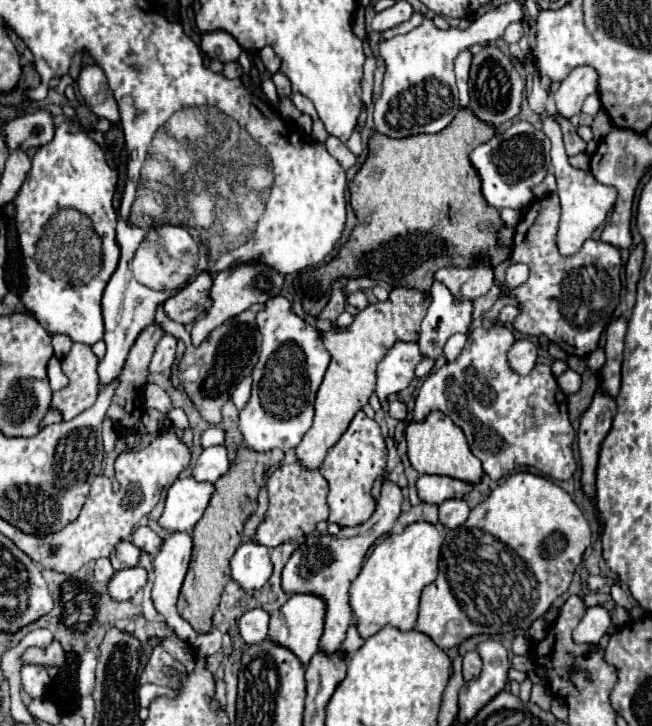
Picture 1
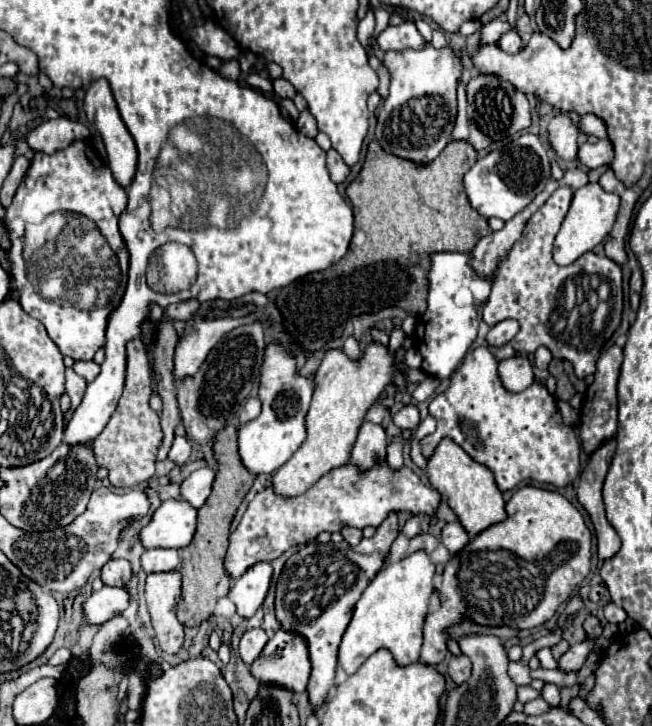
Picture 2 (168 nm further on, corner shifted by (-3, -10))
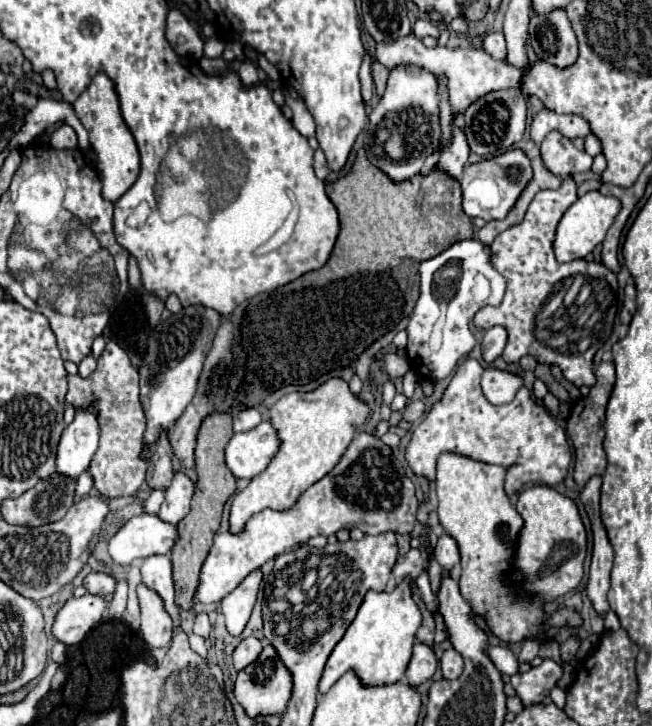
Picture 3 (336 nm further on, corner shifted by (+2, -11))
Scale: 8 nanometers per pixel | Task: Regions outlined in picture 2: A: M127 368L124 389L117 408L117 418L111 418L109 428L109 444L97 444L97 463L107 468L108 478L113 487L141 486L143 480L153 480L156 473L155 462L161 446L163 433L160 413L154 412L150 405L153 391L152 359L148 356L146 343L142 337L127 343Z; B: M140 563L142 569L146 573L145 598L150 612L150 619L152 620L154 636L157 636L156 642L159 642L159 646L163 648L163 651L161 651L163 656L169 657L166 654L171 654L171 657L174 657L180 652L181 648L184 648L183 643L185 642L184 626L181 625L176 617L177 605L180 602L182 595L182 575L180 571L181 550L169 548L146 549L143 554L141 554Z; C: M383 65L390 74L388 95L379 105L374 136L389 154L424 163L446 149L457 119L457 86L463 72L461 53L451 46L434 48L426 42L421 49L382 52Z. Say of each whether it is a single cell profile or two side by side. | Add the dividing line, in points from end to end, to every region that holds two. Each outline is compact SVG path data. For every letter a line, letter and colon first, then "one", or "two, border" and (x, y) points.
A: one
B: two, border (179, 569), (156, 571), (146, 575)
C: one

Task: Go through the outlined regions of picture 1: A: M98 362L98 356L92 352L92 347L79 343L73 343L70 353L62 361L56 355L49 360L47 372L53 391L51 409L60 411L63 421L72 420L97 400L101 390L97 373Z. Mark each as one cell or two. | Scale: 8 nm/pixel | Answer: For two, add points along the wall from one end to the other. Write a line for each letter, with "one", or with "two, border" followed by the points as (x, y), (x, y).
A: two, border (61, 361), (60, 366), (68, 382), (64, 387), (53, 392)

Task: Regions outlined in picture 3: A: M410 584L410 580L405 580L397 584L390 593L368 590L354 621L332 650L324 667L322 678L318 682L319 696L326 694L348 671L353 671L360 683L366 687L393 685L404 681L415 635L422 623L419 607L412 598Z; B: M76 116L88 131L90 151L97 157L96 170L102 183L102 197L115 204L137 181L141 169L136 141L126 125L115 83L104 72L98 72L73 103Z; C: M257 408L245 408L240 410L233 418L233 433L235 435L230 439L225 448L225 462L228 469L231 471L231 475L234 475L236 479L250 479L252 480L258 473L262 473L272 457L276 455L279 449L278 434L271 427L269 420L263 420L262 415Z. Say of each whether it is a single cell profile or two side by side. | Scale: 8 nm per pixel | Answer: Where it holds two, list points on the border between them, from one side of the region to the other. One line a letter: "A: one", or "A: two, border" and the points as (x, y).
A: one
B: one
C: two, border (263, 420), (249, 430), (235, 434)

